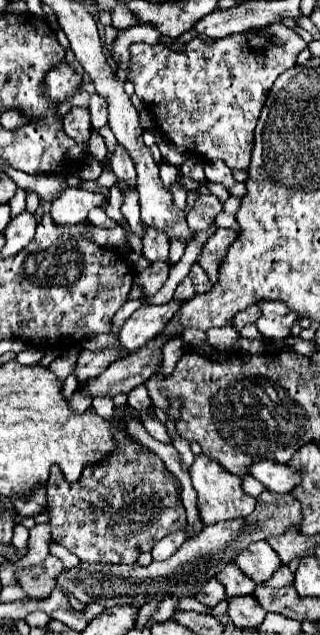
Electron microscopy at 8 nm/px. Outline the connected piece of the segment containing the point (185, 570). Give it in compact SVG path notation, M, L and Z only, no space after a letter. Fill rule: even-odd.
M264 490L258 496L256 510L246 518L234 518L228 522L218 522L212 526L202 528L202 532L194 538L188 538L182 548L172 554L164 562L152 562L148 566L140 564L84 564L80 562L76 568L68 570L66 574L60 574L58 588L66 590L74 596L78 596L80 602L90 604L98 602L106 608L110 606L132 606L142 608L150 602L150 598L184 598L184 596L196 596L200 588L216 578L216 574L234 558L246 550L250 544L268 540L270 536L282 536L288 530L296 528L302 522L302 508L300 502L292 494L274 494Z

